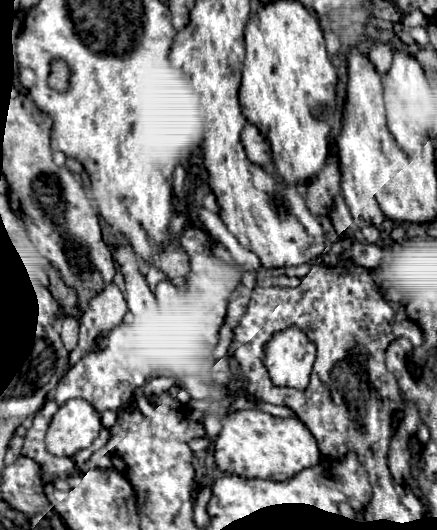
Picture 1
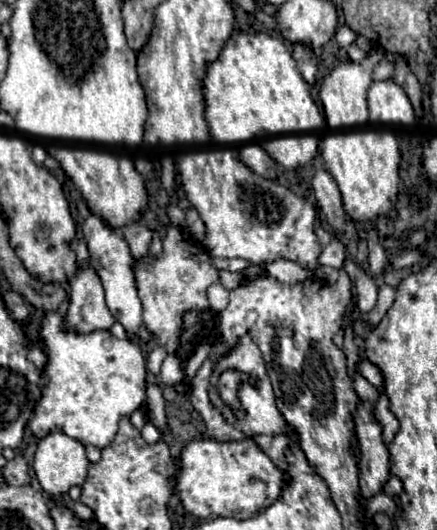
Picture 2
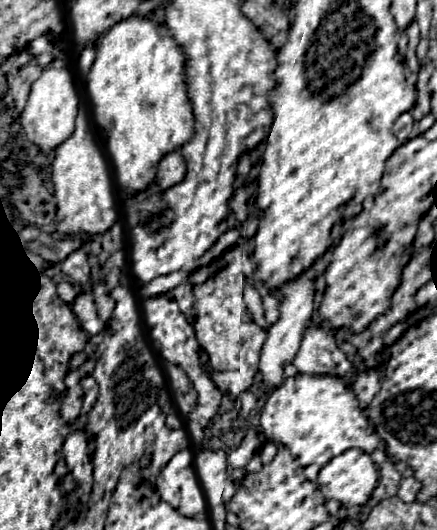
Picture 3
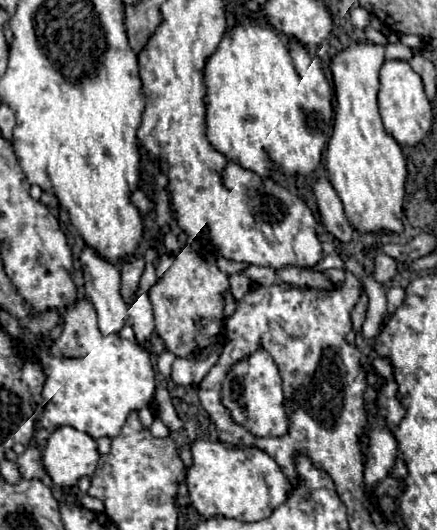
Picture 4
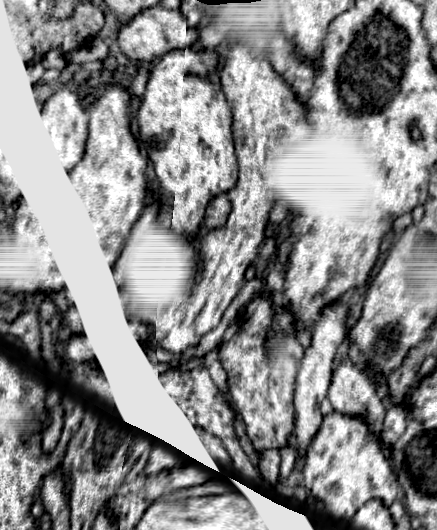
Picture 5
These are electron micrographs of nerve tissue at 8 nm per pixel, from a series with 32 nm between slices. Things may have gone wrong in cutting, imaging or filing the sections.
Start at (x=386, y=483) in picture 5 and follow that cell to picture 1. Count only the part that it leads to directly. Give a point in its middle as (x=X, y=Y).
(x=121, y=364)

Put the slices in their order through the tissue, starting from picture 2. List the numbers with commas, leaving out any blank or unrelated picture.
2, 4, 3, 5, 1

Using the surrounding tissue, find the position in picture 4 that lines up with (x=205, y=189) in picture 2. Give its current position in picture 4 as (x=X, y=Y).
(x=193, y=214)

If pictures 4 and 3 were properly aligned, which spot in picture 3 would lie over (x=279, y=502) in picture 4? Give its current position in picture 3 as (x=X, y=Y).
(x=167, y=497)

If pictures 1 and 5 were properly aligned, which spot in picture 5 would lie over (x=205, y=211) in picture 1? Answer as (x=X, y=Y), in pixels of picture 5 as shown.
(x=251, y=283)

